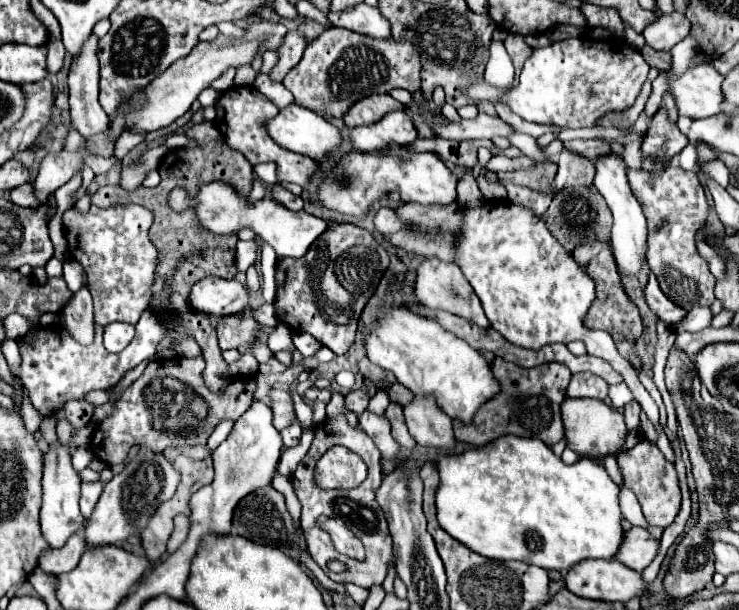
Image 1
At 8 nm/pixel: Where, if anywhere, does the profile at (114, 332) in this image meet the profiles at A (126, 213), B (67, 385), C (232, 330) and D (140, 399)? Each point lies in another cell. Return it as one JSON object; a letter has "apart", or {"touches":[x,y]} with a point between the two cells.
{"A":{"touches":[119,321]},"B":{"touches":[119,351]},"C":"apart","D":"apart"}

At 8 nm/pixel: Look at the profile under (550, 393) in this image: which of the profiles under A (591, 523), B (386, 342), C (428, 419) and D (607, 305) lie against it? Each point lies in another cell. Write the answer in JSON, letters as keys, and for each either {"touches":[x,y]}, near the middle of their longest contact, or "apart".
{"A":{"touches":[516,435]},"B":{"touches":[487,401]},"C":{"touches":[453,431]},"D":"apart"}

